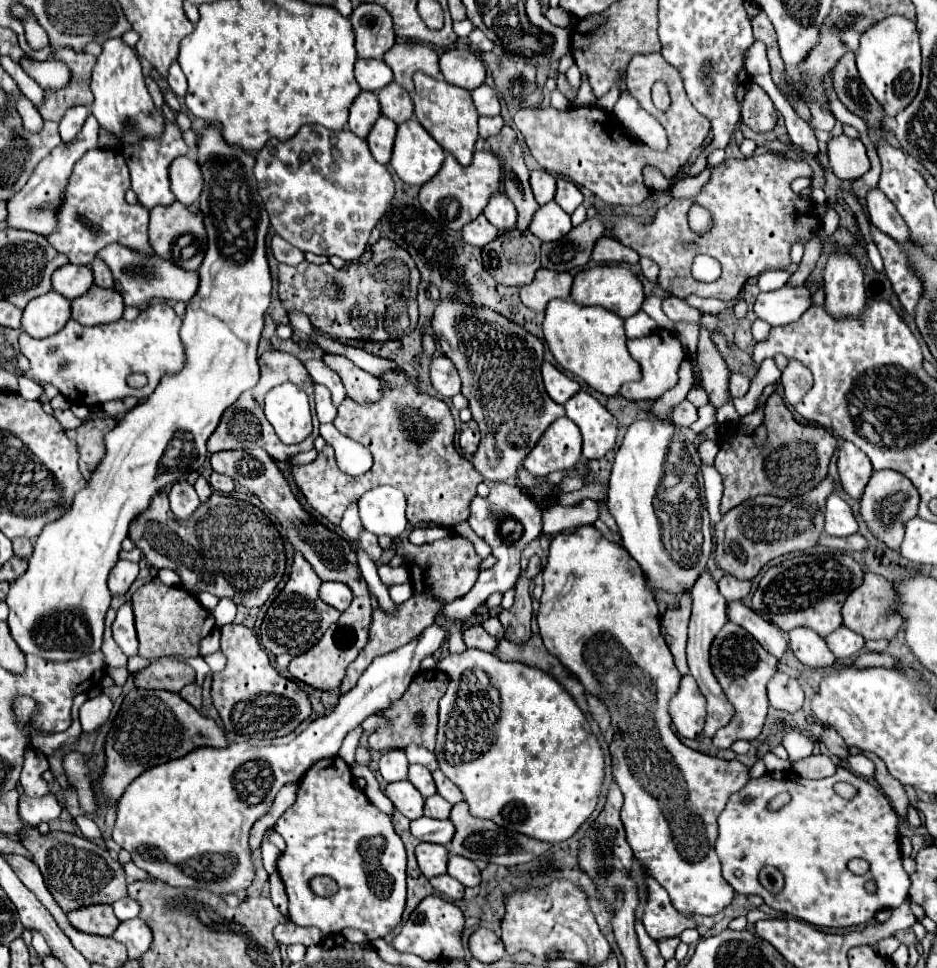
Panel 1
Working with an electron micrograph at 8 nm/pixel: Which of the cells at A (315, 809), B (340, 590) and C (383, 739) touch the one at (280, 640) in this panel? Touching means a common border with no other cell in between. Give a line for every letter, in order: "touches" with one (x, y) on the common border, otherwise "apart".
A: apart
B: touches (324, 601)
C: apart

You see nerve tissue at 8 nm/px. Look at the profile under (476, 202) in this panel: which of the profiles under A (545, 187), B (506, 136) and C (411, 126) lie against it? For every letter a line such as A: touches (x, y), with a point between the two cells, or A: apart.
A: apart
B: touches (500, 163)
C: touches (436, 173)

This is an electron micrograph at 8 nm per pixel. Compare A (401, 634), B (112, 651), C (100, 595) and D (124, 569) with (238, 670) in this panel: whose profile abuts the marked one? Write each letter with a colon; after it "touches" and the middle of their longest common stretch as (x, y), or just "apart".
A: apart
B: apart
C: apart
D: apart

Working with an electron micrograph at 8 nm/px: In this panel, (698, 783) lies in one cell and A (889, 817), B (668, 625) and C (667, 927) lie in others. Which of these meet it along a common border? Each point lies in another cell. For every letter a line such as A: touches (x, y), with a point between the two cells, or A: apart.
A: touches (717, 834)
B: touches (668, 647)
C: touches (664, 890)

